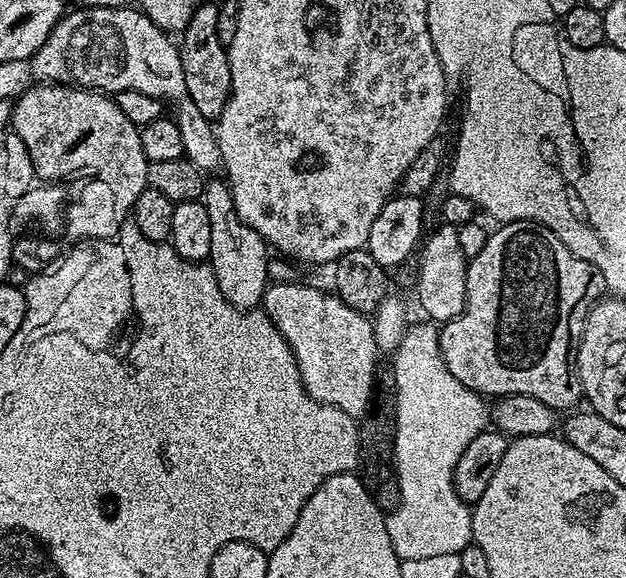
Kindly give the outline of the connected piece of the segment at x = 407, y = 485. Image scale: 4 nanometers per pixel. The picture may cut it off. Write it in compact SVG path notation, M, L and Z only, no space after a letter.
M424 323L408 325L403 342L391 358L397 383L395 403L400 409L393 448L399 458L401 491L397 507L386 515L385 525L391 546L402 561L460 554L471 543L473 514L455 490L453 471L463 458L463 450L487 428L486 401L447 370L438 325Z

